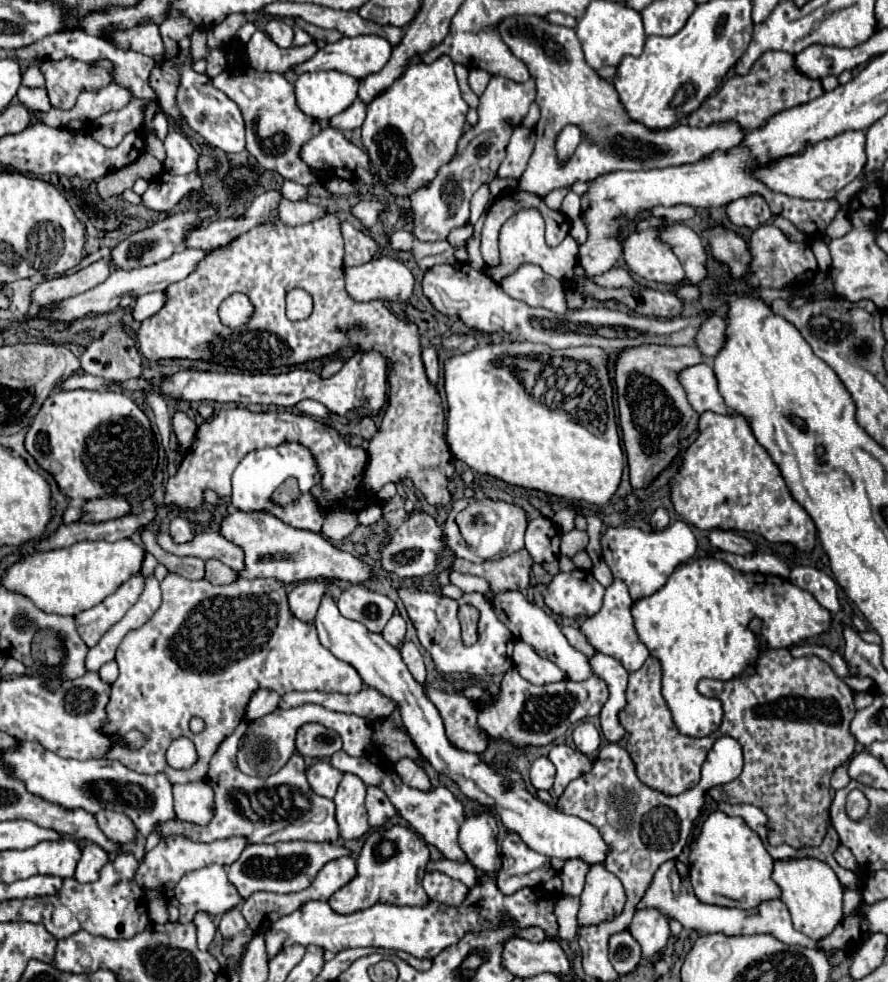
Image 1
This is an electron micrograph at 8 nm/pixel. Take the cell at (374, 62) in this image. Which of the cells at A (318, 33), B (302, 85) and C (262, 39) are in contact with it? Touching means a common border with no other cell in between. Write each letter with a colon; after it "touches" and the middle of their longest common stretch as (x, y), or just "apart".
A: touches (332, 42)
B: touches (329, 69)
C: touches (305, 61)

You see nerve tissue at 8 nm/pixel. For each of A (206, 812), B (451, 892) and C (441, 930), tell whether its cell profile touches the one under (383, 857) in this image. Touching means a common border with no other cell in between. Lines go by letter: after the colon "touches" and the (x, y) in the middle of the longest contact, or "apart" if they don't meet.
A: apart
B: touches (423, 887)
C: touches (373, 905)

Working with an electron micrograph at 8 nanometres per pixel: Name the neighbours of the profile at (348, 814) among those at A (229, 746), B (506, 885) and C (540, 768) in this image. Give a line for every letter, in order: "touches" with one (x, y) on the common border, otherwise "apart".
A: touches (335, 817)
B: apart
C: apart

